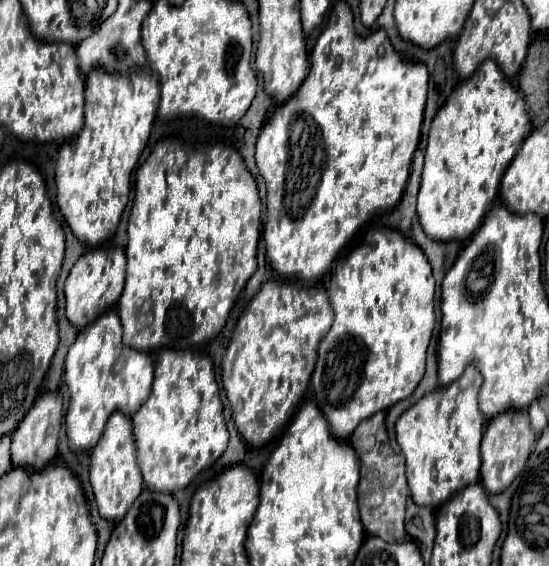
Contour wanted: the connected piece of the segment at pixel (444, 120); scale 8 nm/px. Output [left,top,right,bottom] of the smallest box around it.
[418,63,530,241]

